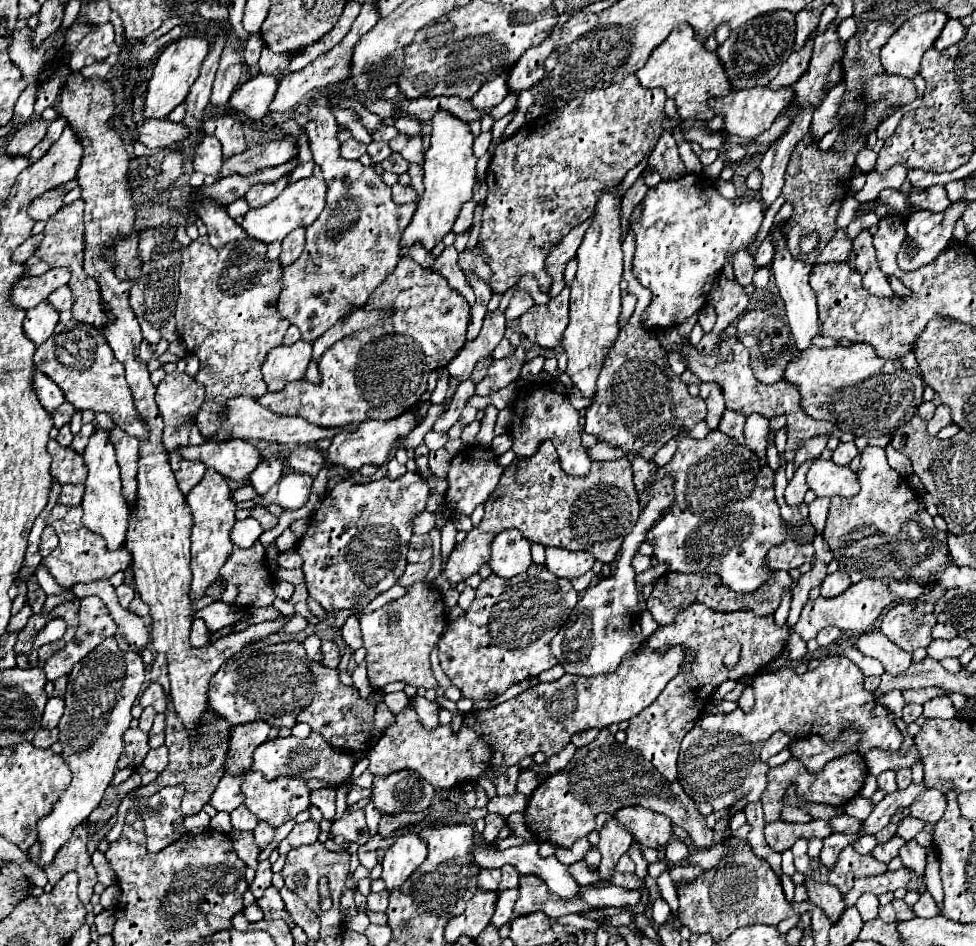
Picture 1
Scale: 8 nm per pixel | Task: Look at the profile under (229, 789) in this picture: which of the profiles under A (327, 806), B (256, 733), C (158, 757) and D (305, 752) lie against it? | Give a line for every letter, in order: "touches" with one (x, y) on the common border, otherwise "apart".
A: apart
B: touches (233, 775)
C: apart
D: apart

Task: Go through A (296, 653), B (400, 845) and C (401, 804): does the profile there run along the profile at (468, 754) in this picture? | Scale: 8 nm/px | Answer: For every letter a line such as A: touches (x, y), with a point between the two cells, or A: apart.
A: touches (382, 734)
B: apart
C: touches (409, 770)

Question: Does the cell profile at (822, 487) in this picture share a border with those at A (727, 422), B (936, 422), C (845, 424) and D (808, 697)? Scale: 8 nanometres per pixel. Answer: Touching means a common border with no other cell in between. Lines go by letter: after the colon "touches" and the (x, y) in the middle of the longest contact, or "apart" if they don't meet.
A: apart
B: apart
C: apart
D: apart

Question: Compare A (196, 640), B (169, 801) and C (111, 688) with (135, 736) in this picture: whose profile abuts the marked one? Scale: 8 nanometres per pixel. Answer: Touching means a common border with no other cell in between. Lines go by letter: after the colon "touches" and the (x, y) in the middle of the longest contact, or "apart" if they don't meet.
A: apart
B: apart
C: touches (123, 748)

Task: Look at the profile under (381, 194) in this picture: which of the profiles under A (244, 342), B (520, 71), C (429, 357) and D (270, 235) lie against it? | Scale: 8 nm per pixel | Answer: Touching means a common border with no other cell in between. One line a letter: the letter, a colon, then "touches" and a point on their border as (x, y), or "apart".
A: touches (278, 296)
B: apart
C: touches (382, 281)
D: touches (325, 201)

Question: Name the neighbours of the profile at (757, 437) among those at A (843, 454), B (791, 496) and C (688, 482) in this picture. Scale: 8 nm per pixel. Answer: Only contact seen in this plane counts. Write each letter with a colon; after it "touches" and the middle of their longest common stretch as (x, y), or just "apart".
A: apart
B: apart
C: touches (754, 453)

